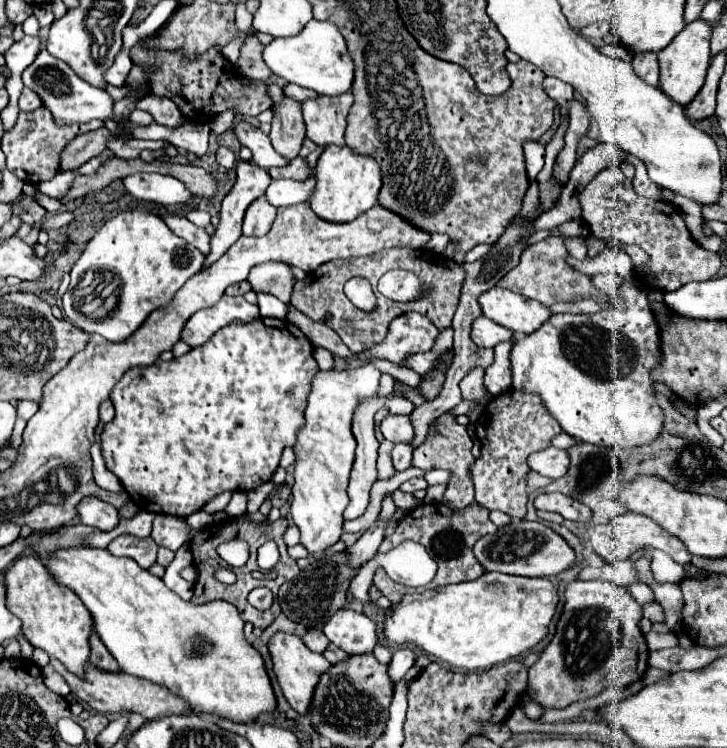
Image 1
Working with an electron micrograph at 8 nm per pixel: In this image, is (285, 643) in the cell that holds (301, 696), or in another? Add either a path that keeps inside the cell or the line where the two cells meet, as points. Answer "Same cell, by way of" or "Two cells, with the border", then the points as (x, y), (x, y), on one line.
Same cell, by way of (289, 668)

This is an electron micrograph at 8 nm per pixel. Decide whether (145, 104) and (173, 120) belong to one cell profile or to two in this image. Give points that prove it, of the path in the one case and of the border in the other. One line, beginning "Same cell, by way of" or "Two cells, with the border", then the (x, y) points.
Same cell, by way of (157, 114), (164, 118)

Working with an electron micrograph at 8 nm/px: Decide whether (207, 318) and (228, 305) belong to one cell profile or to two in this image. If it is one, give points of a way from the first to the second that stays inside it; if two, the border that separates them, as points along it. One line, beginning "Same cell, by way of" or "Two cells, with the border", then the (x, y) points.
Same cell, by way of (219, 317)

